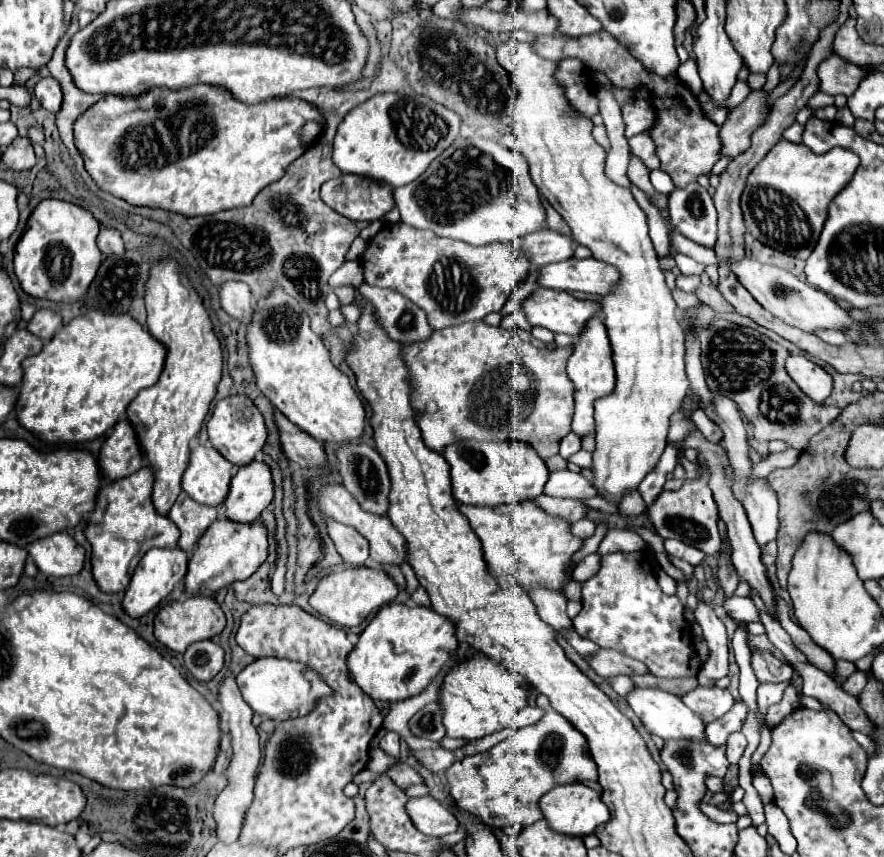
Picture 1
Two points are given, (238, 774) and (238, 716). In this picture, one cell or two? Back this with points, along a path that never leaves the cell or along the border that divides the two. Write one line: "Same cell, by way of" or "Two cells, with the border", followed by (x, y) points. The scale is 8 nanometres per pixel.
Same cell, by way of (237, 745)

